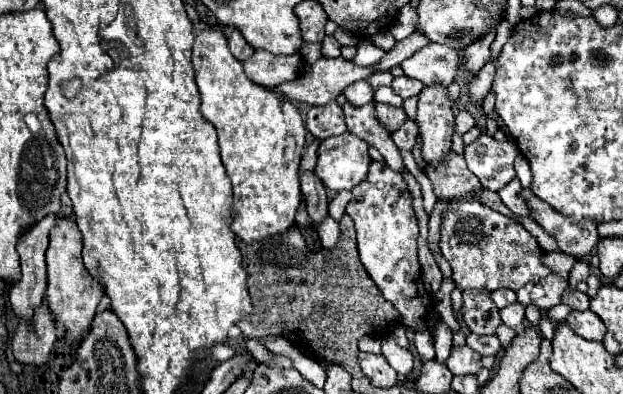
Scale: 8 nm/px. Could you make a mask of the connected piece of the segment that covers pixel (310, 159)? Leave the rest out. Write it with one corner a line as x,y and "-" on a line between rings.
314,141
314,143
306,149
306,153
302,155
302,161
300,161
300,171
302,171
302,173
314,169
314,165
316,165
316,151
318,151
318,141

